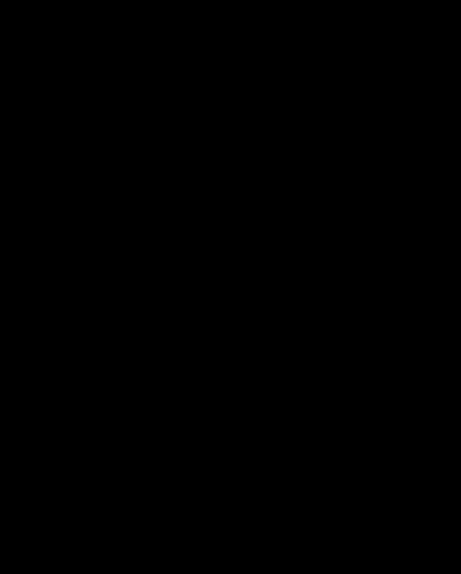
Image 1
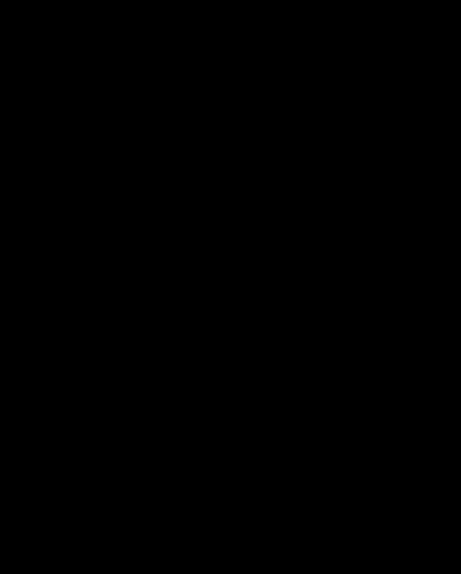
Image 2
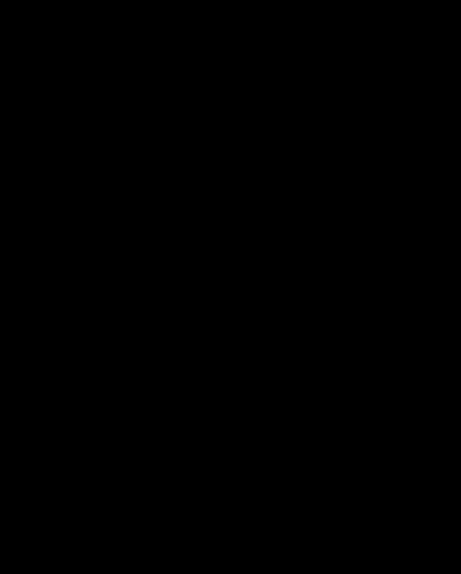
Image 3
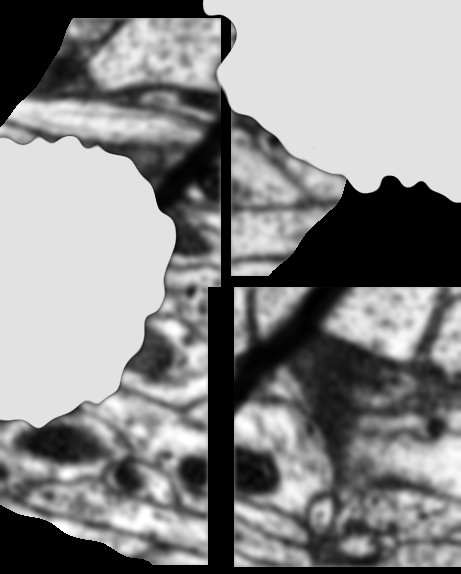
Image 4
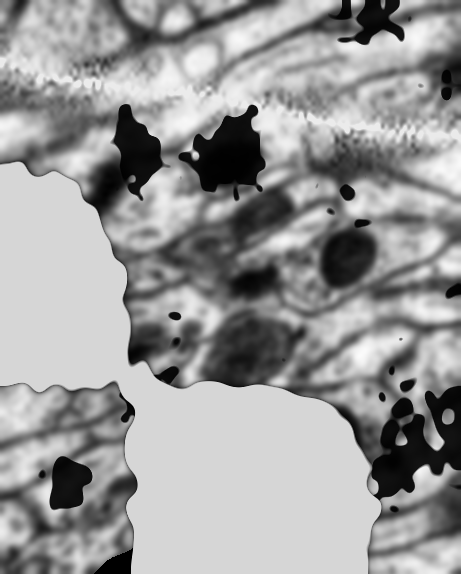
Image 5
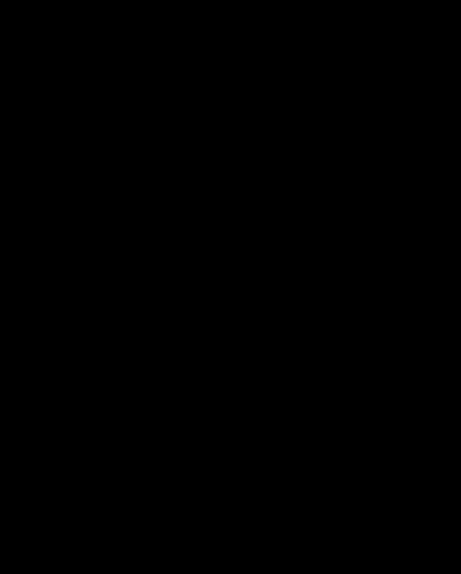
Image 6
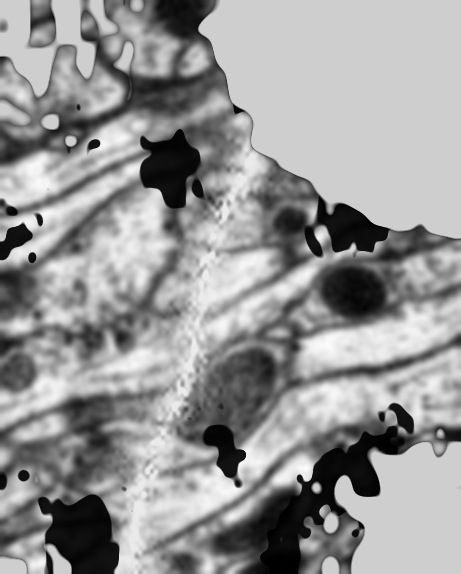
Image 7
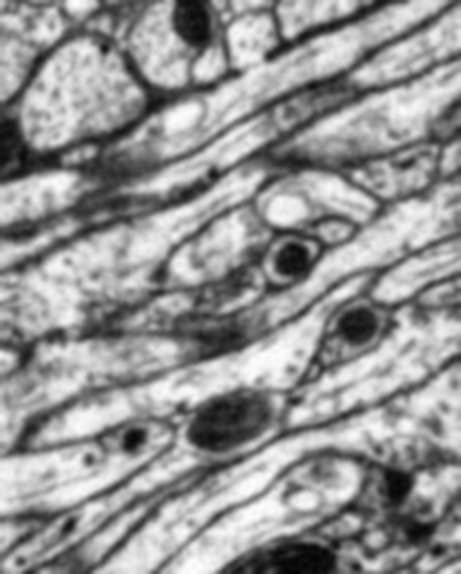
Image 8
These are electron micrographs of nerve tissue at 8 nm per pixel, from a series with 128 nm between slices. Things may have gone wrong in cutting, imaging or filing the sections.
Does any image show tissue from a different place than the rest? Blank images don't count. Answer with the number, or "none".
none

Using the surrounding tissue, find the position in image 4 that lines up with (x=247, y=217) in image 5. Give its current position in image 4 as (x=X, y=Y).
(x=192, y=231)

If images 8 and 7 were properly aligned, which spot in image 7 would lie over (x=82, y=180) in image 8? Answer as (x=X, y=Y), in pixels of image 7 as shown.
(x=69, y=157)

